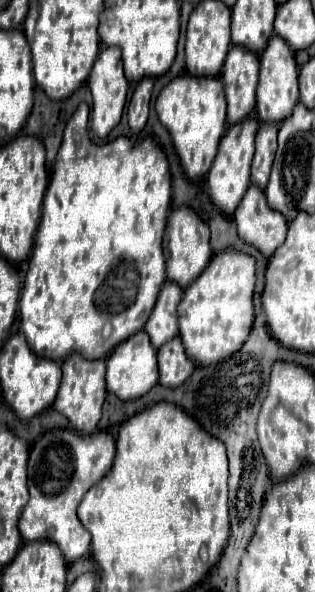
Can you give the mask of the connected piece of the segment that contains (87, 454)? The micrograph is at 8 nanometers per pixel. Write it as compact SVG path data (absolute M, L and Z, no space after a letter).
M71 428L45 432L29 450L27 476L29 476L31 498L29 498L29 502L23 508L23 514L19 518L19 532L21 532L23 540L25 542L53 540L61 548L63 556L69 564L87 556L91 550L91 536L77 518L77 506L79 506L83 494L93 484L97 484L97 480L101 480L101 476L105 476L105 472L109 472L109 468L113 466L113 458L115 458L115 440L107 432L97 432L97 434L89 434L89 436L79 436Z

